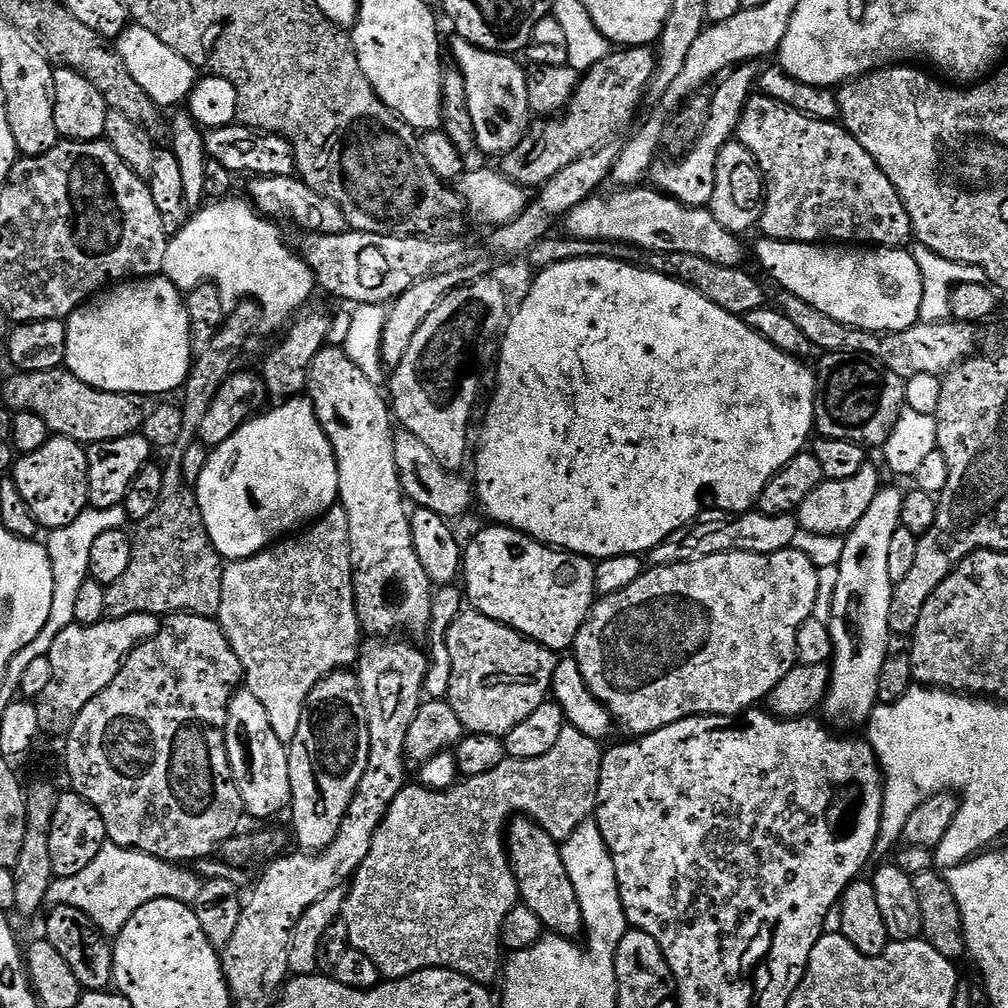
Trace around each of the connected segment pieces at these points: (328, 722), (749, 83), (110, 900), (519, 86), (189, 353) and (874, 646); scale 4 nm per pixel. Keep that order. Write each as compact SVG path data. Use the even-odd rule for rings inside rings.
M355 671L331 672L326 678L322 678L322 682L318 682L318 686L314 686L314 690L310 690L298 734L294 734L287 750L292 791L291 831L294 833L295 843L297 840L300 843L297 845L303 851L313 854L322 852L330 846L330 842L334 842L334 838L338 838L338 830L358 790L358 782L362 782L362 774L366 774L366 762L370 762L370 726L366 718L366 706L362 702L360 677Z
M759 63L741 64L731 69L715 85L712 92L712 105L710 106L710 122L706 122L706 130L702 130L702 138L698 138L696 145L684 157L675 162L668 158L657 159L656 163L652 165L650 173L651 187L658 192L663 192L666 196L671 196L679 204L684 204L688 208L708 208L711 205L714 196L714 178L718 166L718 154L722 150L722 146L733 143L740 127L744 108L754 94L761 71L762 68Z
M105 841L98 855L79 874L55 877L47 891L47 905L72 906L99 926L104 935L118 936L126 922L147 902L154 900L182 901L194 904L201 893L203 879L183 865L154 858L144 852L131 851L112 841Z
M459 38L453 39L452 56L456 59L455 67L462 74L466 82L466 98L470 106L470 118L474 122L476 148L484 151L488 156L503 158L524 139L524 133L530 127L530 109L528 106L528 74L522 67L515 64L511 55L503 52L487 52L470 42Z
M167 276L133 278L117 282L72 311L67 321L66 358L64 364L82 382L107 392L133 392L135 396L153 398L163 392L183 389L194 363L188 305L179 288Z
M881 487L880 493L874 498L874 502L870 502L870 510L866 510L866 514L862 514L862 518L855 524L851 532L847 533L844 540L844 553L840 559L838 574L838 586L834 590L833 608L830 627L832 629L832 658L830 661L830 683L828 686L828 694L824 697L822 712L832 719L831 727L836 730L844 730L840 728L856 728L867 725L868 719L872 717L872 711L876 709L880 695L878 694L878 682L882 678L882 666L886 662L886 658L890 654L888 648L888 640L890 641L890 633L888 631L888 619L890 618L890 598L892 597L892 589L894 587L890 578L890 538L894 538L894 534L902 527L900 523L900 515L902 514L902 502L904 501L904 492L901 489Z

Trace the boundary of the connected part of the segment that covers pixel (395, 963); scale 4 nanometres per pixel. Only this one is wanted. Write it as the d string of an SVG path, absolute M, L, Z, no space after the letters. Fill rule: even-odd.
M566 726L562 730L557 744L548 753L542 754L542 758L526 758L525 760L505 758L502 766L494 766L494 770L490 770L490 774L469 776L453 784L451 788L437 790L423 787L416 782L409 783L398 794L398 798L394 798L386 818L382 818L382 826L378 826L378 834L374 834L374 842L370 842L370 854L366 854L366 862L362 862L362 866L352 877L350 887L347 889L348 897L345 900L343 897L342 923L348 931L349 945L373 960L378 966L381 977L388 980L401 980L404 976L421 972L427 968L448 968L479 984L491 985L491 980L495 976L497 979L502 972L502 956L500 960L502 922L506 922L506 914L510 914L510 910L514 910L521 903L518 882L512 873L512 864L508 861L506 847L508 821L514 816L523 814L534 822L538 822L538 826L542 826L542 830L546 830L546 834L550 834L550 838L554 838L557 842L568 840L570 834L574 834L574 830L578 830L578 826L582 826L585 820L596 811L601 755L602 748L597 741L586 738L586 734L582 734L577 728Z

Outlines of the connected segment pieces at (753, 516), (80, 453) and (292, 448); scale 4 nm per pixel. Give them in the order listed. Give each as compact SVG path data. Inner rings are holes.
M749 510L743 514L737 515L729 524L724 524L721 528L716 528L713 532L704 532L701 536L684 536L688 534L677 534L667 540L662 541L660 545L647 553L646 560L649 565L659 566L662 564L681 564L682 562L691 562L700 556L709 556L710 554L722 554L723 552L753 552L754 554L774 554L778 550L786 550L793 547L795 538L802 531L795 515L786 516L767 516L759 510Z
M53 435L41 448L23 453L13 463L10 479L18 486L18 494L26 498L41 529L70 526L88 507L88 453L77 440Z
M289 398L275 407L273 412L268 410L249 420L230 438L226 438L222 446L211 449L206 466L194 485L210 542L214 542L218 554L228 562L249 560L273 542L319 520L338 504L340 487L334 450L318 422L312 401Z

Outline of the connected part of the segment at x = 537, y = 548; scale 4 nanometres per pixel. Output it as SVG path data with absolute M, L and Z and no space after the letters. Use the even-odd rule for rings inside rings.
M488 526L473 538L462 552L463 591L473 609L486 618L494 618L529 640L546 646L552 652L564 654L573 647L578 638L578 630L592 613L592 606L598 599L596 590L596 564L587 556L576 556L572 552L562 552L538 542L533 536L503 526Z

